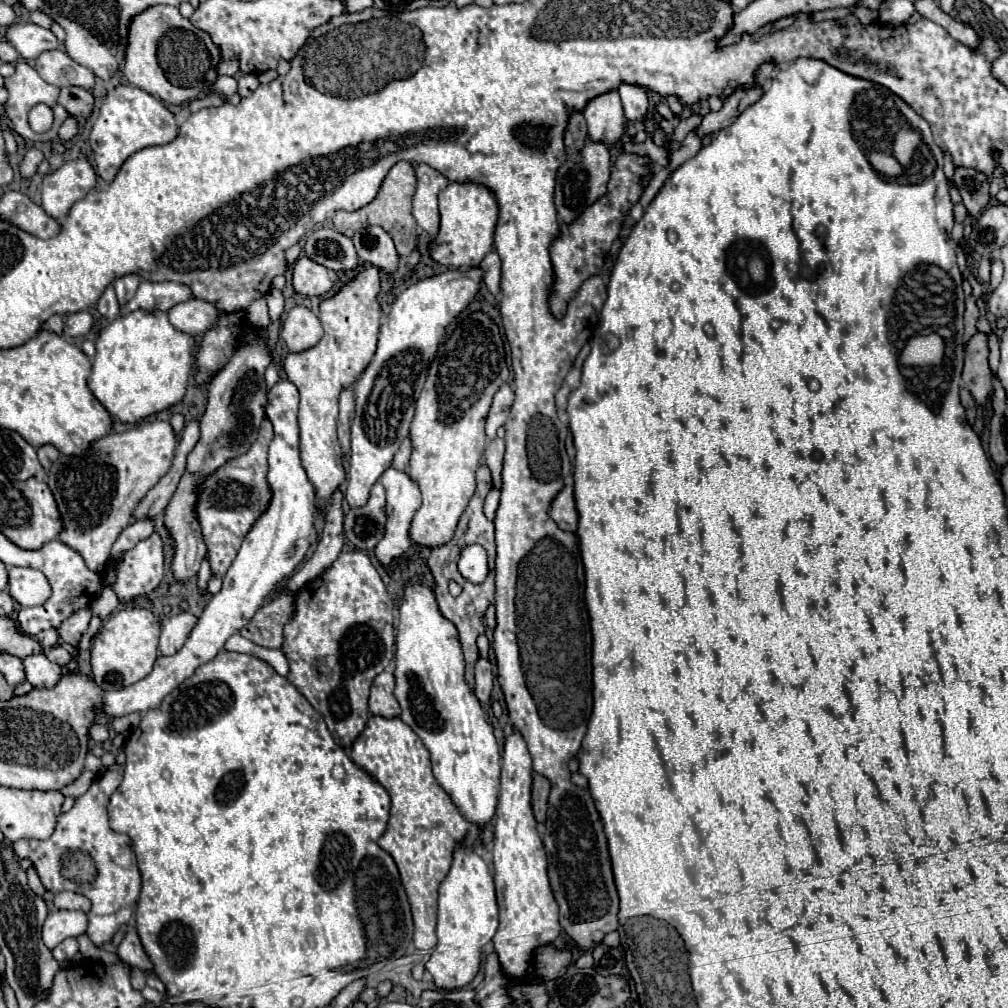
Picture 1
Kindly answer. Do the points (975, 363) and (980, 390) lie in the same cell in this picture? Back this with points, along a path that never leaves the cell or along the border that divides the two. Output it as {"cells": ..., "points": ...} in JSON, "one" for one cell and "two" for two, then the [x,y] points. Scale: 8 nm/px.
{"cells":"one","points":[[979,377]]}

